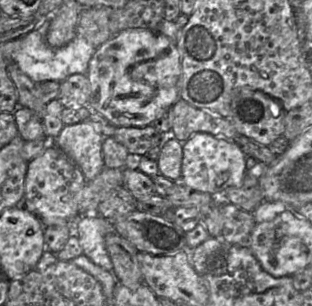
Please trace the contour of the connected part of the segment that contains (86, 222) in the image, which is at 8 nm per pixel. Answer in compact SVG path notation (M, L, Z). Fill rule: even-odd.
M80 216L74 222L73 228L83 254L96 265L112 272L113 264L106 249L105 236L115 230L113 221L101 216Z

